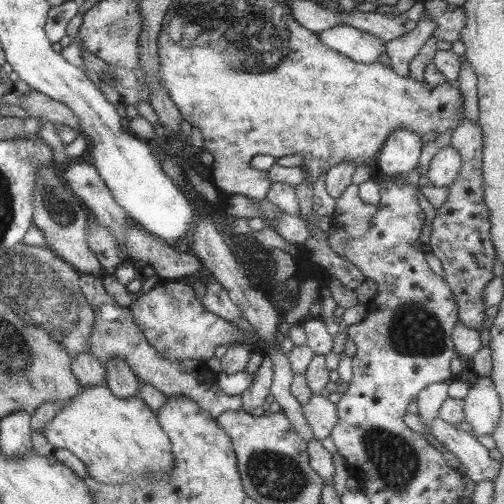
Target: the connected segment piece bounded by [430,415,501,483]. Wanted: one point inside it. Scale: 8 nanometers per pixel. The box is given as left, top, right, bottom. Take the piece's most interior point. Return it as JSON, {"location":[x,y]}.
{"location":[479,467]}

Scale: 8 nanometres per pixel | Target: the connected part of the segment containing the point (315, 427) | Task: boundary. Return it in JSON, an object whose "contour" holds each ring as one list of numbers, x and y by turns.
{"contour":[[313,394,312,398,301,406,304,418,312,428,314,439,321,441,328,438,338,421,337,406,320,394]]}

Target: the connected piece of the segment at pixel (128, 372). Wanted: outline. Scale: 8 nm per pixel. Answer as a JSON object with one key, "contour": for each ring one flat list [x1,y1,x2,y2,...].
{"contour":[[114,359,111,364,104,367,106,367,106,386,114,396,121,399,138,396,141,382,124,360]]}

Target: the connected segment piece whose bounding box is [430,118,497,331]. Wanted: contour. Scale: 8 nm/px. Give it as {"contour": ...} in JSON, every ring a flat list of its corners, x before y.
{"contour":[[464,118,456,128,454,128,451,136,451,146,458,150,458,154,462,156,462,167,458,179,448,187,448,197,442,206,437,210,433,220,432,235,430,238,433,254,441,260,445,280,449,284,450,290,454,296,454,302,458,306,459,320,462,324,470,326,470,328,481,331,483,329,484,319,486,315,486,305,484,305,484,288,495,276,492,273,492,266,497,259,496,251,492,243,490,235,490,213,488,206,484,202,482,191,482,154,483,154,483,132,477,123,468,118]]}

